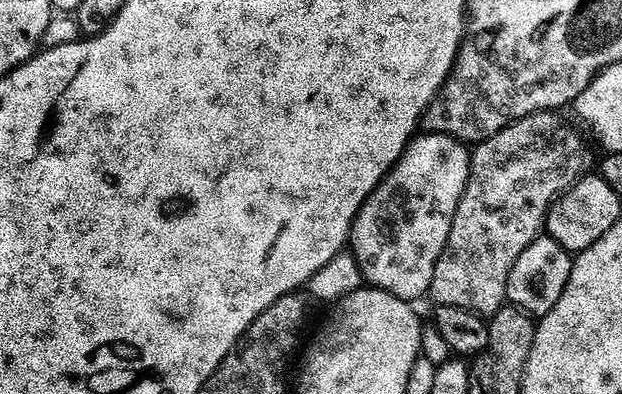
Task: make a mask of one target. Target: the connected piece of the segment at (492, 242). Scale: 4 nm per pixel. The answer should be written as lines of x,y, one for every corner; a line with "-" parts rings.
540,110
531,112
522,120
515,120
503,130
499,130
493,136
482,139
481,144
471,152
469,161
469,181
465,183
465,193
461,195
461,200
457,204
455,210
455,218
451,226
449,241
443,250
443,254
439,258
439,262
435,266
435,274
433,275
433,286
431,289
432,299
437,299
438,305
450,304
451,306
463,306
470,308
473,312
480,312
482,316
491,318
499,311
500,308
506,307
507,293
509,291
509,275
515,266
515,262
519,258
519,254
523,254
523,250
527,250
542,235
543,229
546,227
549,219
549,210
590,171
589,168
589,144
581,137
582,129
580,127
572,128
567,121
561,117
562,113
557,110

